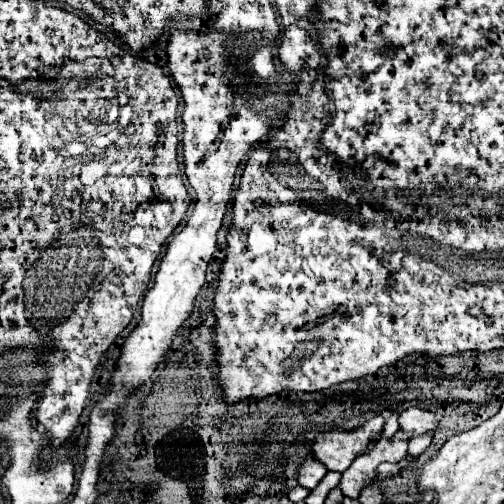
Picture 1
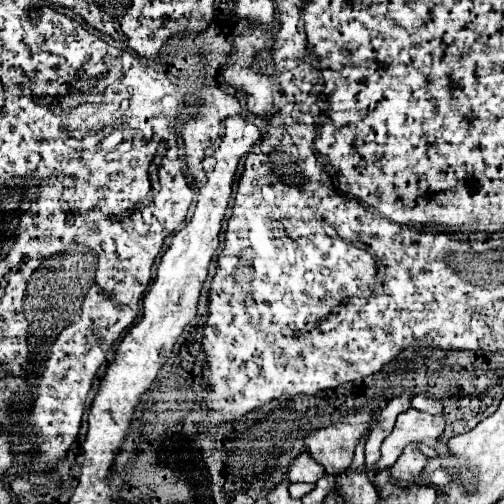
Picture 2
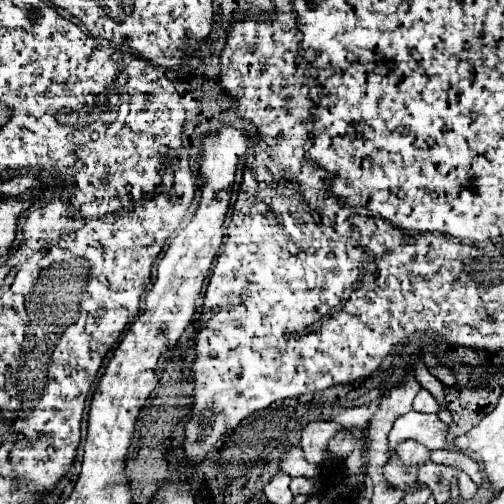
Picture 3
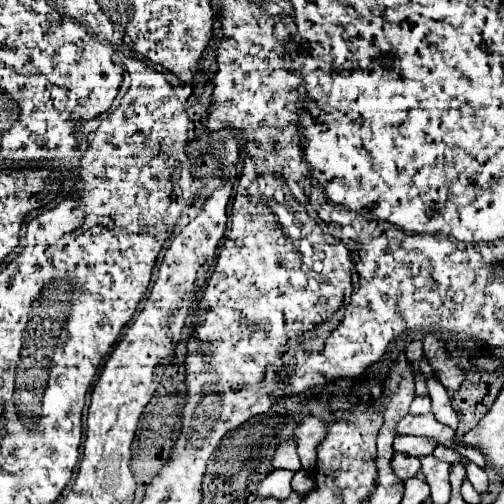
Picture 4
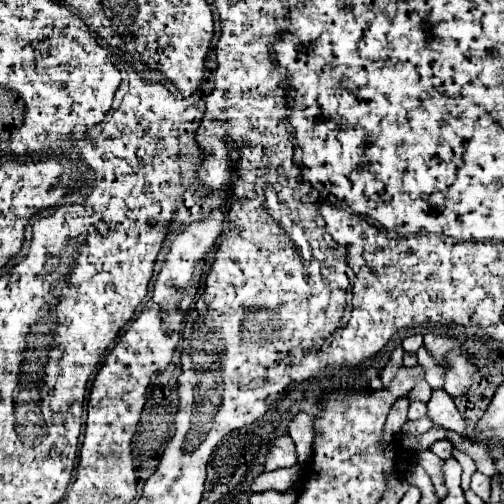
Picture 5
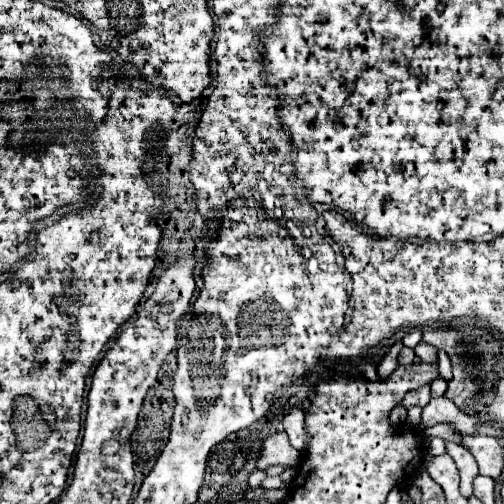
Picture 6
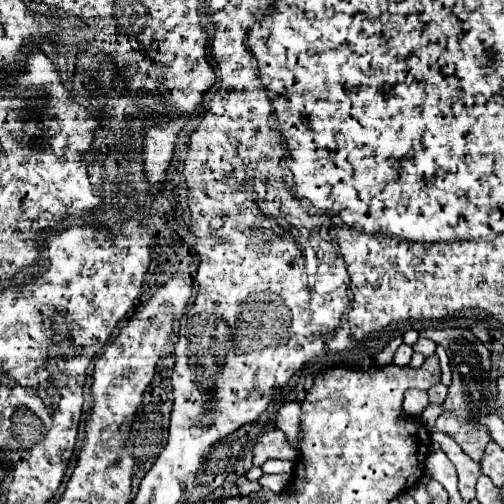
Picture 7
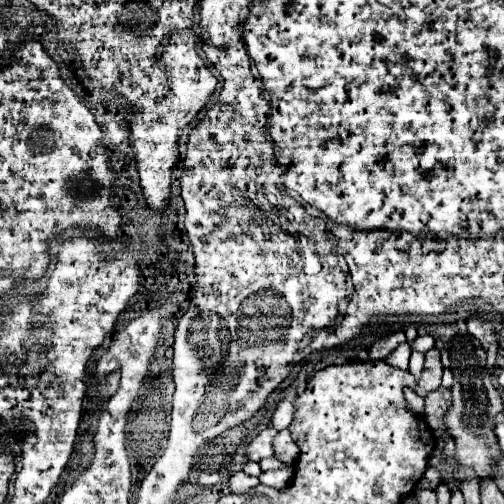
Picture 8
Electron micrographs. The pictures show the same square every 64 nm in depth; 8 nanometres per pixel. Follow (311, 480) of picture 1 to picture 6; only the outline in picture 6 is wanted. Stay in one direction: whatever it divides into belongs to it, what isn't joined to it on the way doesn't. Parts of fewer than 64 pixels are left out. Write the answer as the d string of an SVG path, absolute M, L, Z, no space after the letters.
M278 432L274 436L268 436L264 440L264 450L258 460L258 468L266 470L268 466L298 466L300 464L300 452L292 448L286 432Z

